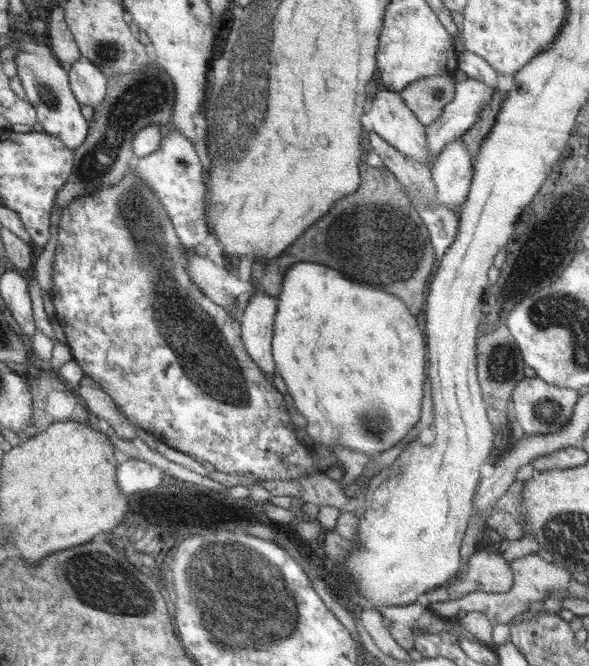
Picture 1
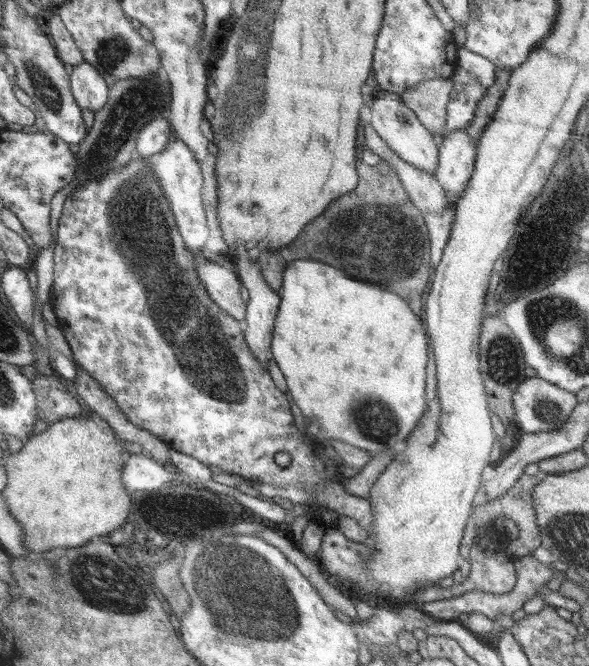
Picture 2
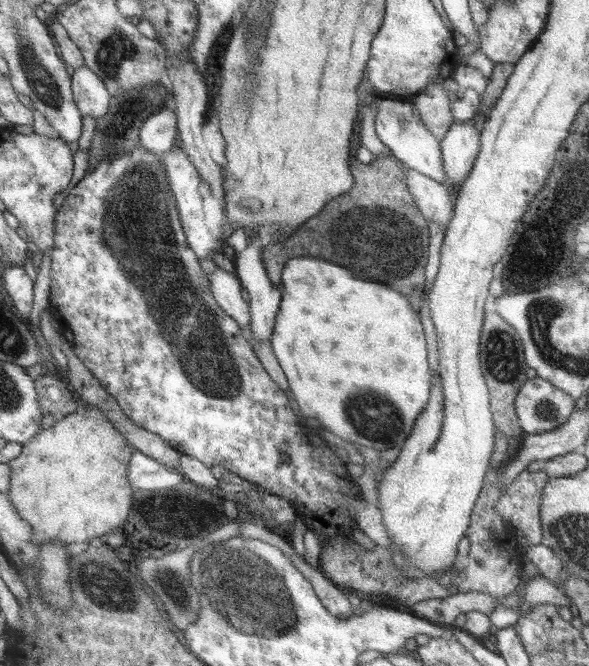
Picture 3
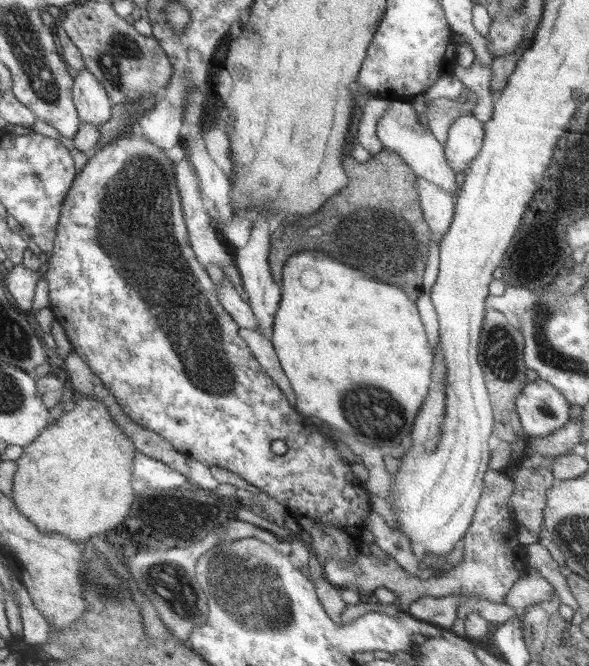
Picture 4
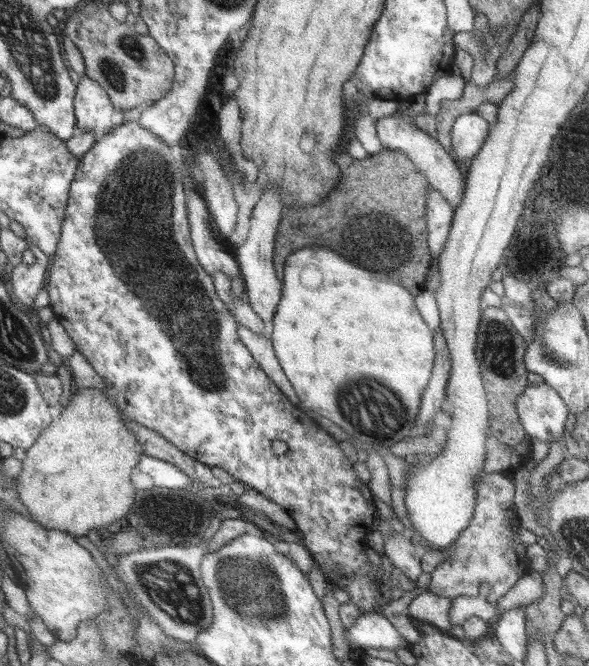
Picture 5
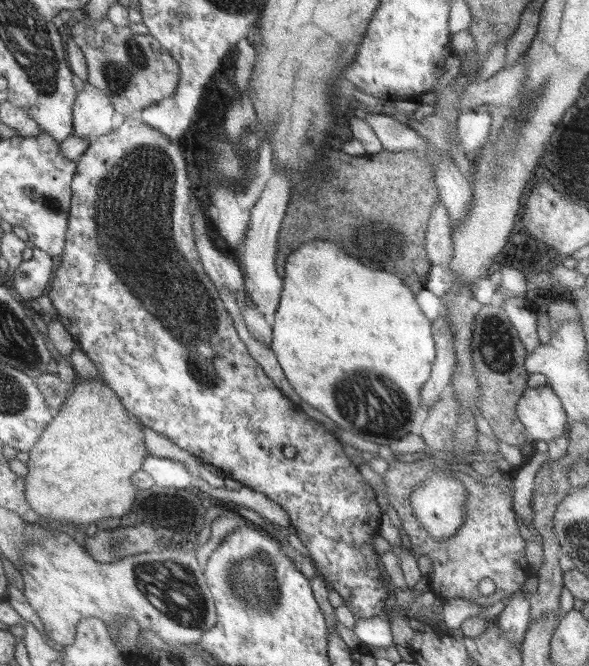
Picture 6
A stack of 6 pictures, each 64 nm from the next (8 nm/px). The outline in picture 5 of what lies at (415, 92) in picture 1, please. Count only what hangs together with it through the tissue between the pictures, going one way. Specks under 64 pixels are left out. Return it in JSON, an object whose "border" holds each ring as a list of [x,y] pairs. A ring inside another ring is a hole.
{"border":[[[513,72],[503,77],[496,77],[484,87],[471,81],[463,88],[462,96],[458,100],[442,100],[439,113],[436,115],[438,142],[458,164],[458,156],[453,149],[451,126],[455,118],[461,114],[476,112],[480,104],[491,102],[498,106],[503,98],[515,87]]]}

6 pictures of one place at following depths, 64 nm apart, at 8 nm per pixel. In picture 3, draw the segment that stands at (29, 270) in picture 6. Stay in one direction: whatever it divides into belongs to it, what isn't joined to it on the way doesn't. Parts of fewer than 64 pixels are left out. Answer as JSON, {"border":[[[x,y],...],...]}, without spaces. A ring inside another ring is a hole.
{"border":[[[12,265],[4,270],[3,279],[6,292],[13,297],[14,306],[19,313],[22,313],[23,320],[28,322],[33,305],[34,282],[32,278],[24,271],[23,266]]]}

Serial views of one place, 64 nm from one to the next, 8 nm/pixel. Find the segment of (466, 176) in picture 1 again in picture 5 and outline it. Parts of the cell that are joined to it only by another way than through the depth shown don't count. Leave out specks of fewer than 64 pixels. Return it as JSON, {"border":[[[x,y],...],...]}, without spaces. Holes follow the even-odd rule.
{"border":[[[477,112],[461,114],[451,126],[453,149],[458,156],[458,164],[465,167],[468,160],[478,154],[489,135],[491,122]]]}

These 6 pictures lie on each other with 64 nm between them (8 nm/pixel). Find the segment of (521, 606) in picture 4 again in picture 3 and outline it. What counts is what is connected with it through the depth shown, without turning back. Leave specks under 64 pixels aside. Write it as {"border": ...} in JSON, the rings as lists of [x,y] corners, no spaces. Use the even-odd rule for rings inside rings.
{"border":[[[538,575],[530,579],[520,590],[521,602],[524,604],[541,605],[572,605],[571,599],[562,594],[556,585]]]}

